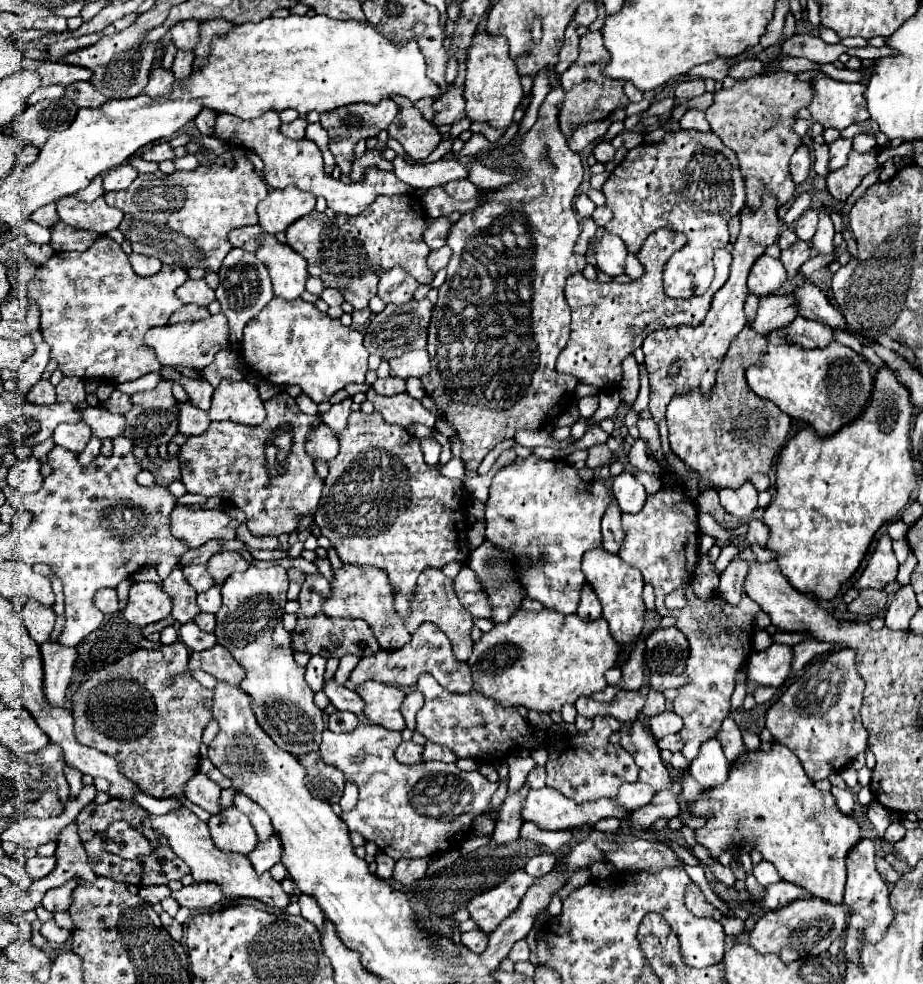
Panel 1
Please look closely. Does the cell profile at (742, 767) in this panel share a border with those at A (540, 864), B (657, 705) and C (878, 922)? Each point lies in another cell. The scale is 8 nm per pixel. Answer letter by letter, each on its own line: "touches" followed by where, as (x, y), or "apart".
A: apart
B: apart
C: touches (846, 868)

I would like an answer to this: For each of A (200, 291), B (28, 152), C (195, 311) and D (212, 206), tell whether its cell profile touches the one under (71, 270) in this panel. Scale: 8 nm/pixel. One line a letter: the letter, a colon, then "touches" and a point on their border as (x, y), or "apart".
A: touches (176, 294)
B: apart
C: touches (173, 313)
D: touches (178, 266)

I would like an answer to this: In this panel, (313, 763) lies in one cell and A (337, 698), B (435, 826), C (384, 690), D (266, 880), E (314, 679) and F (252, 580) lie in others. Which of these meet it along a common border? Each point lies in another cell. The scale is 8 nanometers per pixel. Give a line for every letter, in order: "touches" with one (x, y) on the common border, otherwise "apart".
A: apart
B: touches (333, 766)
C: apart
D: apart
E: apart
F: touches (307, 753)

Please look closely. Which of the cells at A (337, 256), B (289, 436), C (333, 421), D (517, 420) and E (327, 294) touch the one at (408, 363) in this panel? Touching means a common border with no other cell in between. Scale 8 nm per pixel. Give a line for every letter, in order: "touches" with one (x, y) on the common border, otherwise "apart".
A: apart
B: apart
C: apart
D: touches (429, 362)
E: apart

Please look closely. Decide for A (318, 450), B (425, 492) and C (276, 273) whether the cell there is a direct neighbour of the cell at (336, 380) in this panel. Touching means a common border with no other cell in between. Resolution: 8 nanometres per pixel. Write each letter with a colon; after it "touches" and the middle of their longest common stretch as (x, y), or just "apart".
A: apart
B: apart
C: touches (285, 299)

